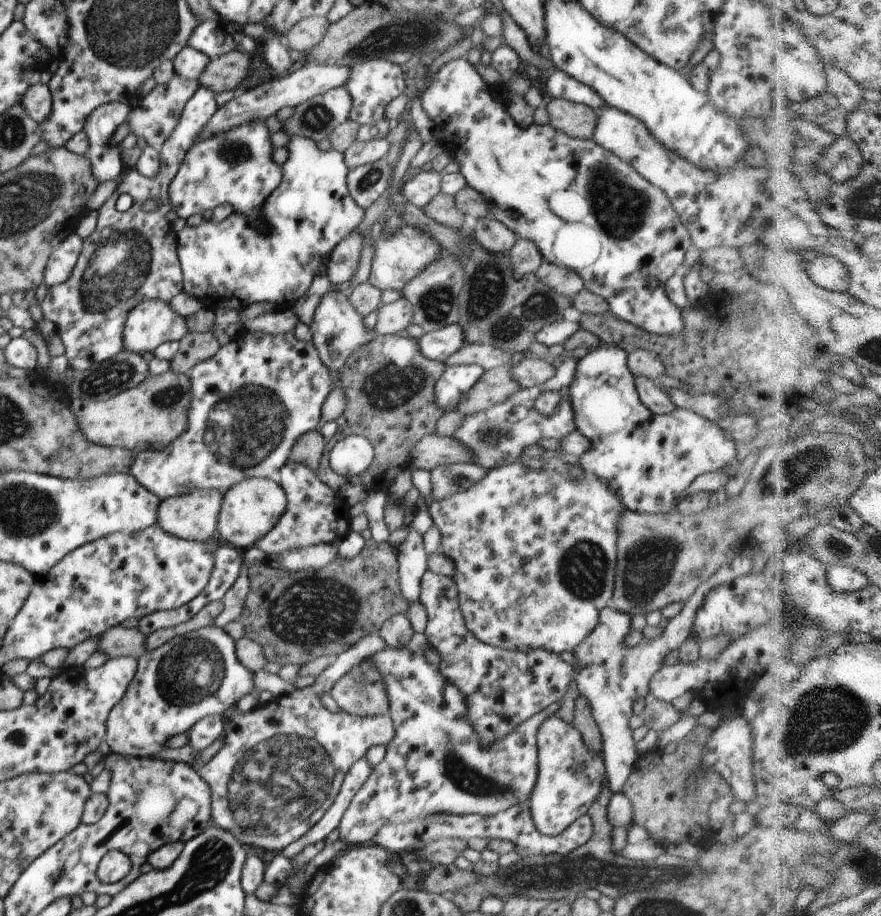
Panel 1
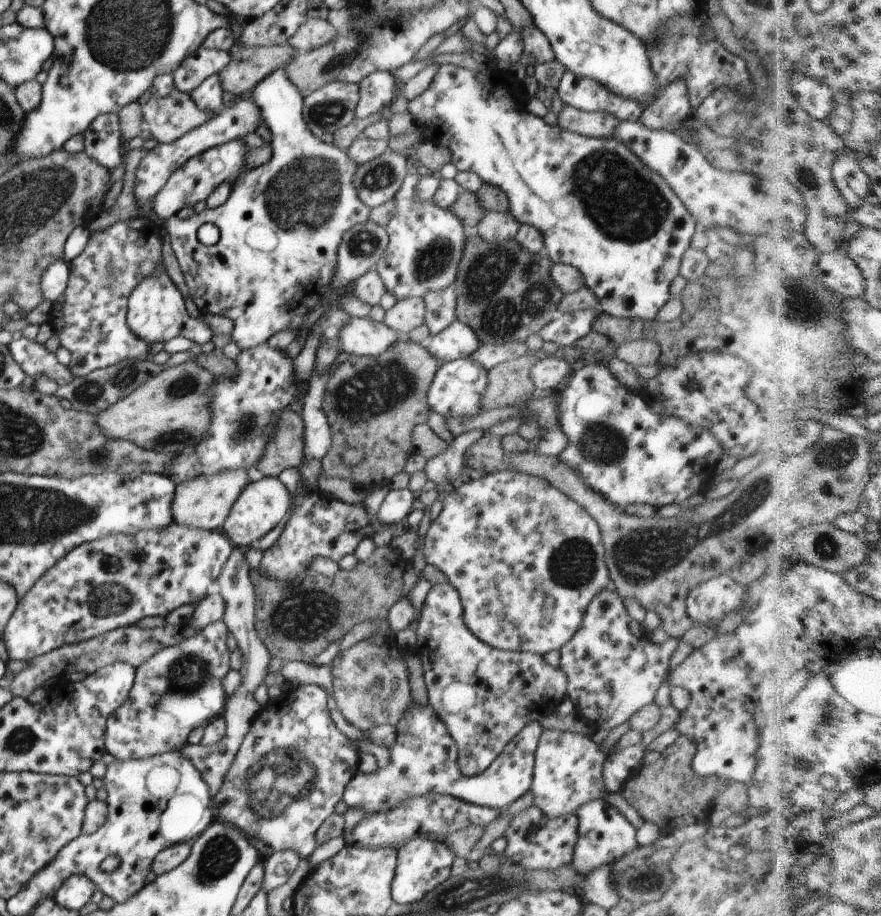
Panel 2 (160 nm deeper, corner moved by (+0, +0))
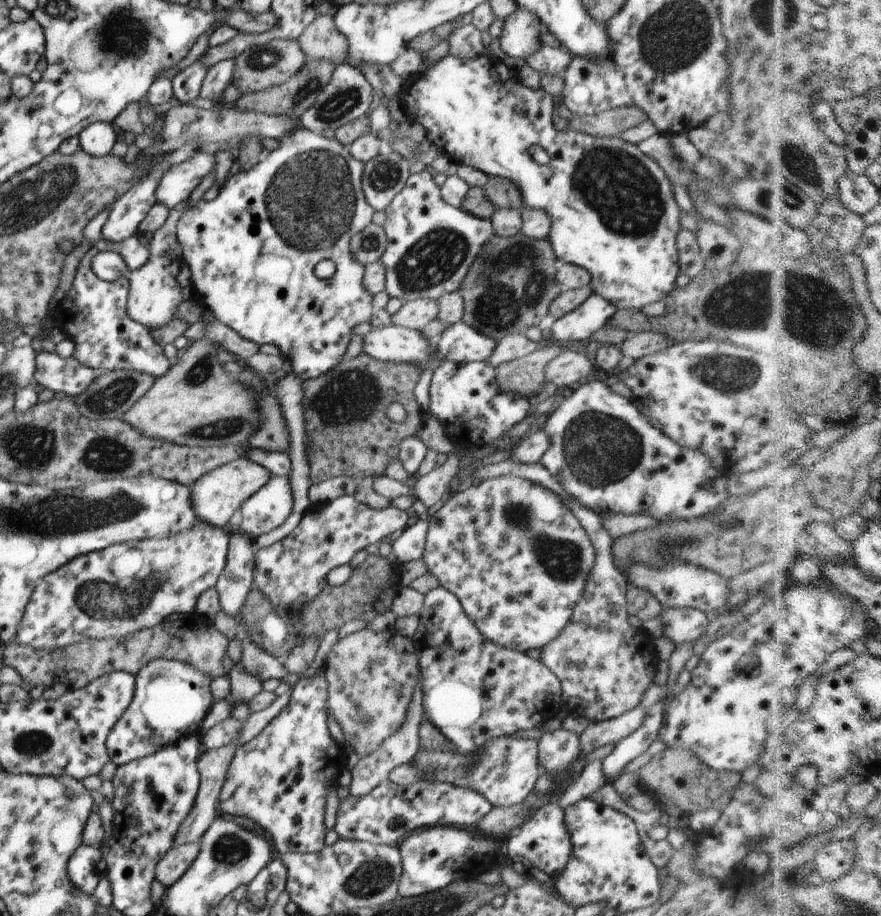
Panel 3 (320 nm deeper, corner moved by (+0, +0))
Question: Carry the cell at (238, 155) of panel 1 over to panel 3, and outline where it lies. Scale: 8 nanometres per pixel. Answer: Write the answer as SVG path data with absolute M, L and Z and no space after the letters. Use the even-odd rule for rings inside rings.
M196 152L188 160L168 167L157 182L156 200L165 204L169 210L174 208L189 198L202 178L214 170L215 164L215 154Z

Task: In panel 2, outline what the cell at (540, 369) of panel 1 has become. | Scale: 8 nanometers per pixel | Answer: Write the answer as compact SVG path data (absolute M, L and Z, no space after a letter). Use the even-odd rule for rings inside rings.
M558 354L556 356L542 355L531 370L530 378L535 384L536 392L556 393L556 386L572 374L570 365Z

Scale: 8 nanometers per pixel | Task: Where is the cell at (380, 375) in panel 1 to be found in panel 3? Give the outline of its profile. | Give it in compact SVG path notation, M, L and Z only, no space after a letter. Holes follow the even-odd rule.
M365 352L357 358L345 358L318 378L302 380L305 438L309 439L309 450L314 454L309 458L311 486L340 475L352 475L359 482L364 476L378 477L383 474L392 458L398 458L400 442L414 435L425 419L425 414L414 397L414 387L421 373L413 363L380 362ZM393 402L399 402L405 408L408 414L405 421L393 423L386 417L386 409Z

